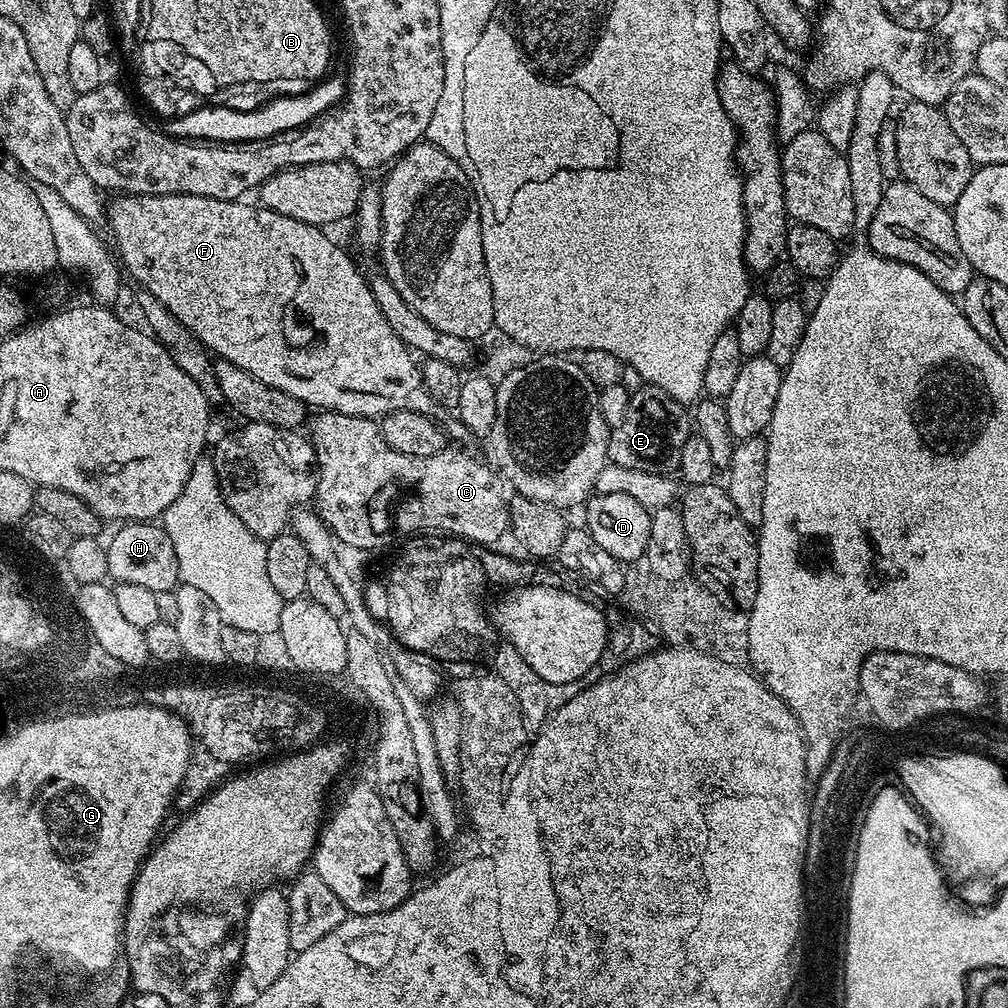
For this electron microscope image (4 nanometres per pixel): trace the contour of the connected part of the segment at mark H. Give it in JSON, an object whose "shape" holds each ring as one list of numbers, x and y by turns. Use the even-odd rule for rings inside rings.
{"shape":[[134,520,124,522,106,544,106,566,108,576,116,584,143,586,146,590,170,592,177,587,180,580,178,570,178,554,174,554,174,542,170,542,170,534,163,523]]}

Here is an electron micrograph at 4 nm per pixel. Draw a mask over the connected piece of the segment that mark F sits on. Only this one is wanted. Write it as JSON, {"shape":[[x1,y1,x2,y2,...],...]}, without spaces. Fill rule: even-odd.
{"shape":[[120,194,115,197,116,200,112,205,107,205,106,208,106,224,112,227,112,236,116,239,116,248,120,251,118,253,119,263,122,265,123,271,128,272,137,280,136,284,141,288,145,288,154,297,158,298,162,305,166,306,166,310,170,312,186,328,186,330,193,333,196,339,204,346,205,349,213,357,225,360,226,362,234,362,234,366,238,366,246,374,250,374,254,378,258,378,258,382,266,382,266,386,271,388,277,388,278,390,286,390,286,394,294,394,294,398,298,398,306,406,313,404,313,409,327,410,330,412,341,412,342,414,350,414,351,416,367,416,369,418,379,418,385,416,388,412,396,412,400,408,408,408,411,412,417,412,423,416,431,416,433,420,440,422,443,421,443,416,446,416,446,409,441,405,436,404,434,398,427,393,427,390,423,386,423,378,421,376,421,369,418,367,417,361,414,362,413,353,410,349,401,342,398,338,398,334,394,334,394,330,390,330,390,322,386,322,386,318,382,318,382,310,378,310,378,302,374,302,374,294,372,293,372,285,366,279,362,273,356,269,356,264,327,236,323,227,315,224,307,224,302,222,298,218,286,218,286,214,278,214,274,210,265,208,263,206,257,206,255,203,244,204,248,202,241,202,240,200,219,200,218,198,206,198,205,196,130,196,127,194]]}

